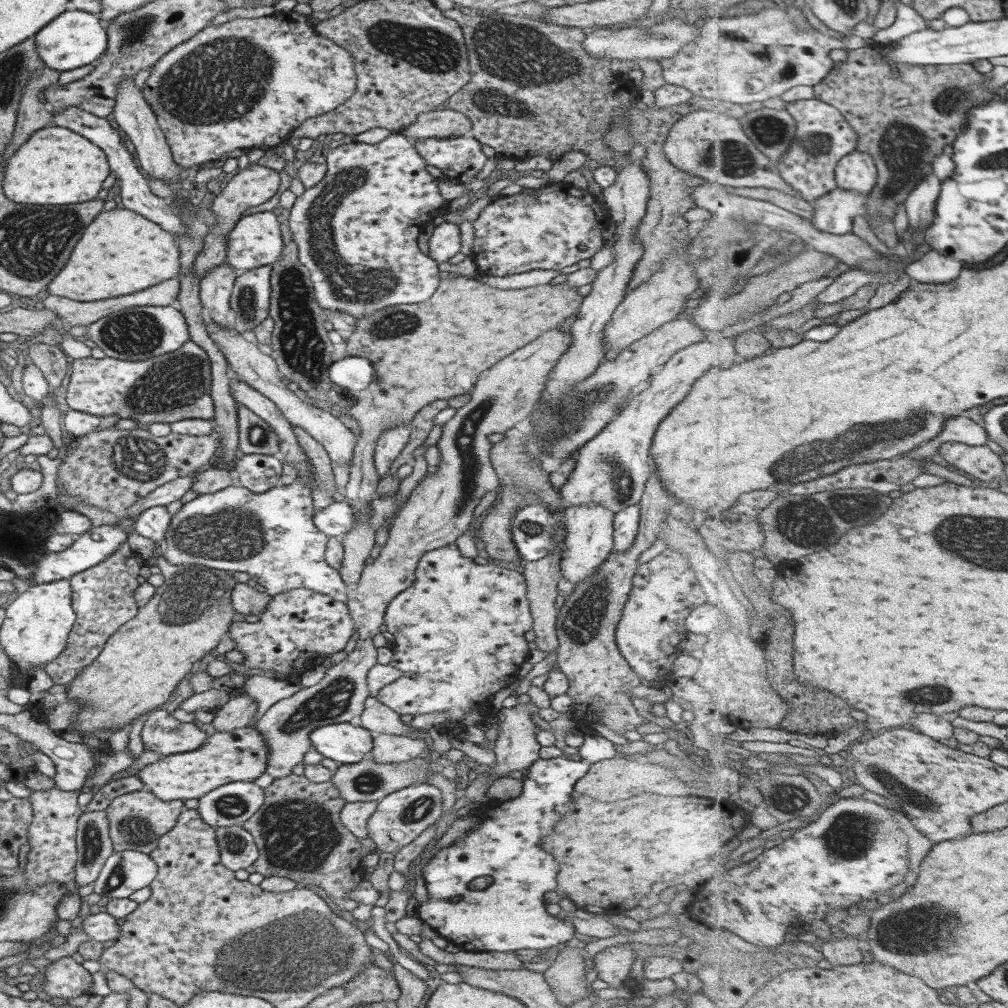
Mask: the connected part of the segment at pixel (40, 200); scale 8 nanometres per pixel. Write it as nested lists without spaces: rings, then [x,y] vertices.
[[[51,126],[44,127],[32,133],[26,144],[22,144],[16,154],[5,164],[6,170],[2,181],[2,190],[8,200],[22,202],[22,204],[78,204],[88,202],[97,198],[98,192],[102,190],[104,180],[111,174],[111,168],[106,153],[87,138],[72,132],[72,130]]]

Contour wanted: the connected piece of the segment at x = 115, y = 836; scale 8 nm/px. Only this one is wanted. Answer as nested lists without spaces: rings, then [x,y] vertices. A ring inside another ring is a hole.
[[[146,788],[122,794],[113,799],[105,809],[110,823],[110,839],[116,852],[136,851],[151,853],[164,834],[172,830],[185,809],[184,801],[163,801]]]

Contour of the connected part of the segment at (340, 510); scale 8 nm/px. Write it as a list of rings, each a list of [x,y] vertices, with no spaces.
[[[344,500],[333,502],[322,510],[316,511],[313,514],[313,523],[327,537],[342,538],[353,529],[355,522],[358,521],[355,518],[353,507]]]

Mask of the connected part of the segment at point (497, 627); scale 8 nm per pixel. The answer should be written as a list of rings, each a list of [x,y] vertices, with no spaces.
[[[450,543],[420,558],[412,589],[402,591],[389,602],[383,623],[394,635],[389,665],[406,674],[414,672],[418,675],[394,679],[390,685],[382,687],[375,698],[400,716],[448,713],[448,720],[443,724],[445,728],[440,730],[451,740],[452,736],[462,736],[462,730],[466,728],[462,724],[464,715],[470,711],[490,712],[490,697],[517,678],[516,670],[529,656],[524,634],[532,628],[533,618],[522,571],[496,563],[477,564],[463,556],[456,543]]]

